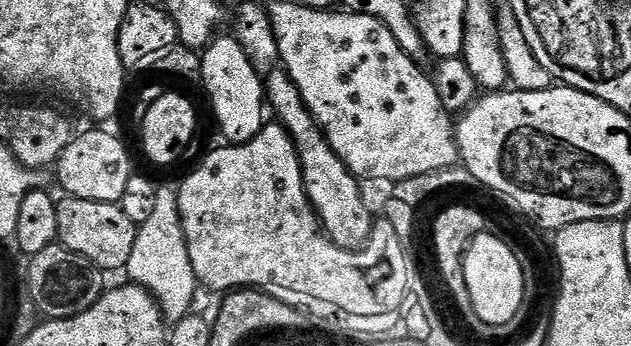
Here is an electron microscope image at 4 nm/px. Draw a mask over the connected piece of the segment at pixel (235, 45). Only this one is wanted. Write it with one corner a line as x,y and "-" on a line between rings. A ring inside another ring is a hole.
233,35
215,37
201,55
202,88
209,98
218,126
231,144
247,144
266,124
265,85
259,69

